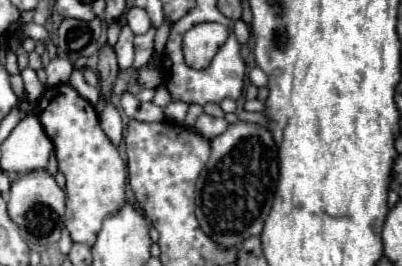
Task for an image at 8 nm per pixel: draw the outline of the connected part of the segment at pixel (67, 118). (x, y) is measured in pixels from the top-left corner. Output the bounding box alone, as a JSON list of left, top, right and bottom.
[38,83,126,247]

